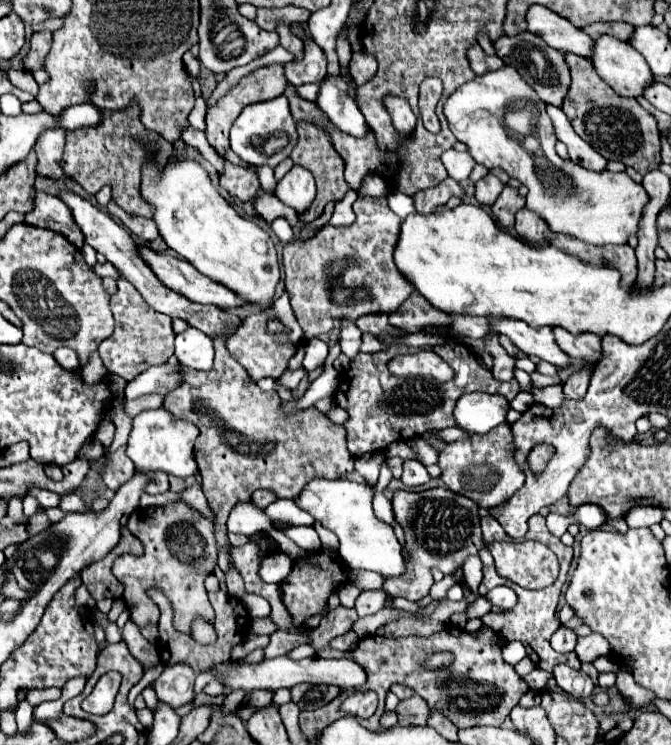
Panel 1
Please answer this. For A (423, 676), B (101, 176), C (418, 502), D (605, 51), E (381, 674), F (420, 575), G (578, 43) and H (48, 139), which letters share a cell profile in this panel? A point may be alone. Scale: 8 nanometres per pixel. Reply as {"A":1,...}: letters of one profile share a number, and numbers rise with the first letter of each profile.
{"A":1,"B":2,"C":3,"D":4,"E":1,"F":3,"G":5,"H":6}

